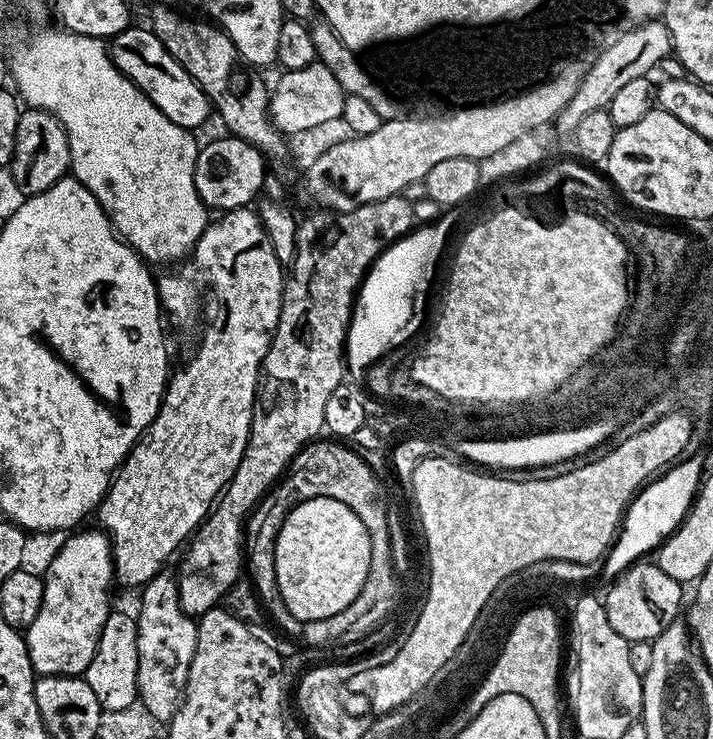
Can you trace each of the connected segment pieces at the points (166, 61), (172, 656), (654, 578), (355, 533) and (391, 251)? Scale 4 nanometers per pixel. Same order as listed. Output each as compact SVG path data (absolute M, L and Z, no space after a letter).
M130 26L111 37L110 51L114 66L118 66L122 75L140 87L148 95L150 102L154 102L154 106L158 106L158 110L162 110L162 114L170 118L170 122L189 130L202 127L207 122L208 115L213 115L212 101L208 99L202 86L198 86L198 82L194 82L194 78L190 78L184 67L168 53L166 46L162 46L162 42L153 37L151 27L136 27Z
M168 570L157 572L153 580L140 592L141 616L137 624L137 680L138 699L159 722L172 719L188 685L190 662L194 662L198 634L197 621L187 616L180 605L180 585Z
M637 562L628 571L619 573L613 580L616 581L613 582L608 596L603 597L604 609L610 618L610 626L614 626L614 630L618 630L618 634L624 640L629 642L634 640L657 640L669 626L677 623L679 616L676 615L679 612L681 615L682 612L682 604L680 608L682 585L674 578L670 578L670 574L662 574L662 570L655 562Z
M313 495L311 499L301 504L299 501L292 508L276 535L274 545L277 588L293 619L298 622L330 619L340 610L345 610L362 590L371 560L370 534L354 510L334 498Z
M447 219L425 223L415 230L403 235L395 244L389 244L379 256L375 264L365 275L354 301L352 319L348 325L346 337L346 364L349 369L363 373L381 356L391 352L393 348L407 345L408 339L416 332L420 324L420 315L424 312L424 303L428 300L428 291L432 288L432 275L436 272L436 263L444 252L444 239L447 238Z

